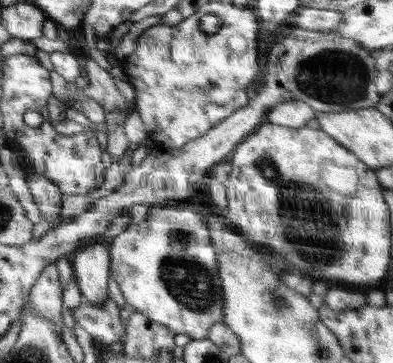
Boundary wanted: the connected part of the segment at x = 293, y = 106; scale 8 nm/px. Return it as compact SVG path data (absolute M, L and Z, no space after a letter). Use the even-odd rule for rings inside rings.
M291 100L278 103L269 109L265 115L265 121L274 125L301 128L305 127L315 114L314 109L304 101Z

